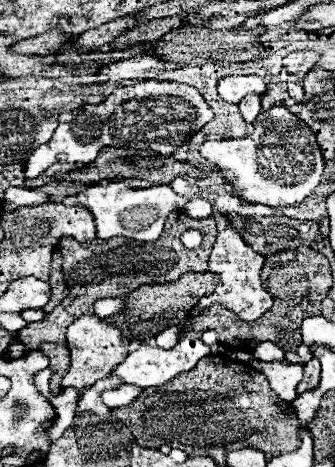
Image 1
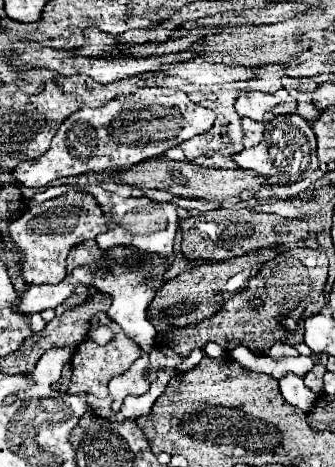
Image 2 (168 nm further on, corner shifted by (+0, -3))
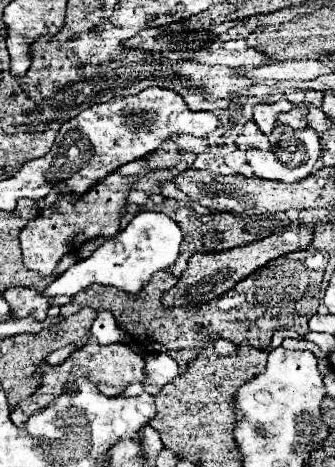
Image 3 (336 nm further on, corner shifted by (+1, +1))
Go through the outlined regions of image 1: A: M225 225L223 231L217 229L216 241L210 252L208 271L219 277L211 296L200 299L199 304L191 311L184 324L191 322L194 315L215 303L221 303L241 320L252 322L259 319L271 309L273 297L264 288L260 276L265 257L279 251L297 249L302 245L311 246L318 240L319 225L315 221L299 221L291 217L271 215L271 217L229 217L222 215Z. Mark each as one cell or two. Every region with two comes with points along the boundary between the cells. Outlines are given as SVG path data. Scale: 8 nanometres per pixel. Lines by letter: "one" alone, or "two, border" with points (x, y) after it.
A: two, border (225, 224), (230, 224), (254, 250), (264, 257)

